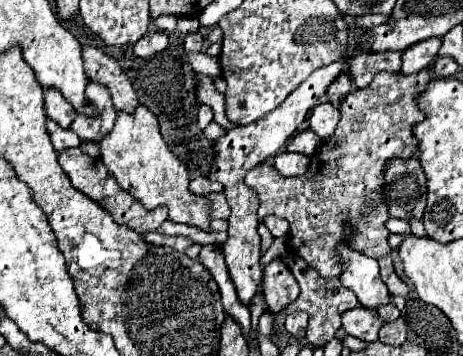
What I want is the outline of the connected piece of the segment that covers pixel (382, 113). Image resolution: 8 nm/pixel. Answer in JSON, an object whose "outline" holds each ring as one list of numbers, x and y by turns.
{"outline":[[423,68,417,74,409,74,405,76,403,72,379,72,375,74,375,80,361,90,353,90,351,94,345,96,345,100,341,102,341,120,333,132,333,136,329,140,325,140,321,144,319,150,315,150,315,154,311,156,311,166,309,170,299,177,281,176,274,166,262,163,255,168,251,168,245,176,245,184,251,186,259,198,259,218,265,216,279,216,285,218,291,224,289,236,287,236,287,244,289,250,297,256,301,256,307,264,311,264,323,278,333,278,339,276,341,266,339,266,339,256,335,252,335,244,341,238,343,232,343,222,347,220,353,228,355,228,355,238,351,242,351,246,355,250,365,252,367,256,375,258,381,266,381,278,385,280,389,294,391,296,407,296,409,288,407,284,395,274,393,270,393,262,391,262,391,248,387,244,387,236,389,230,385,228,385,220,389,218,387,206,381,198,381,188,383,188,383,168,387,164,387,160,391,158,407,158,417,150,417,140,413,140,413,122,423,120,423,112,417,108,415,96,419,92,423,92,423,88,427,86,427,82,431,80,431,70]]}

